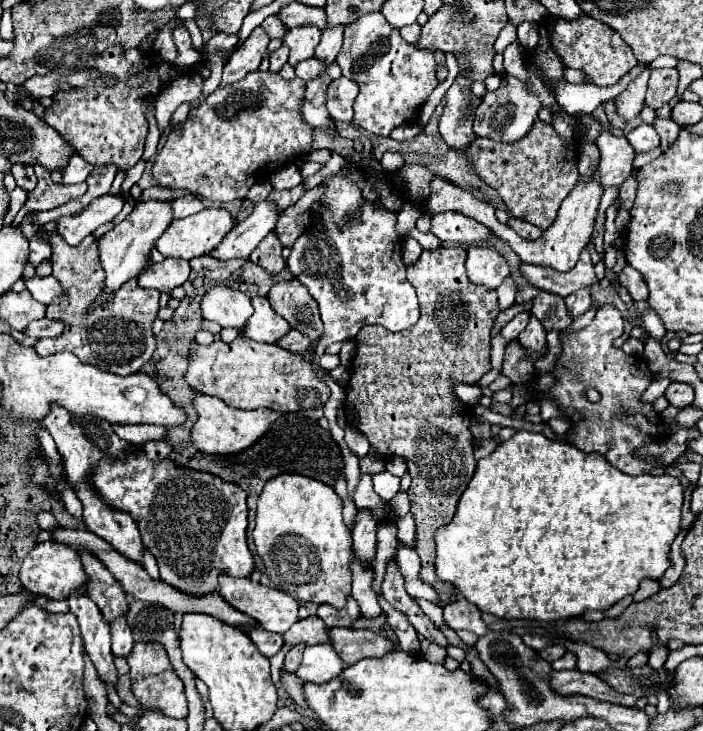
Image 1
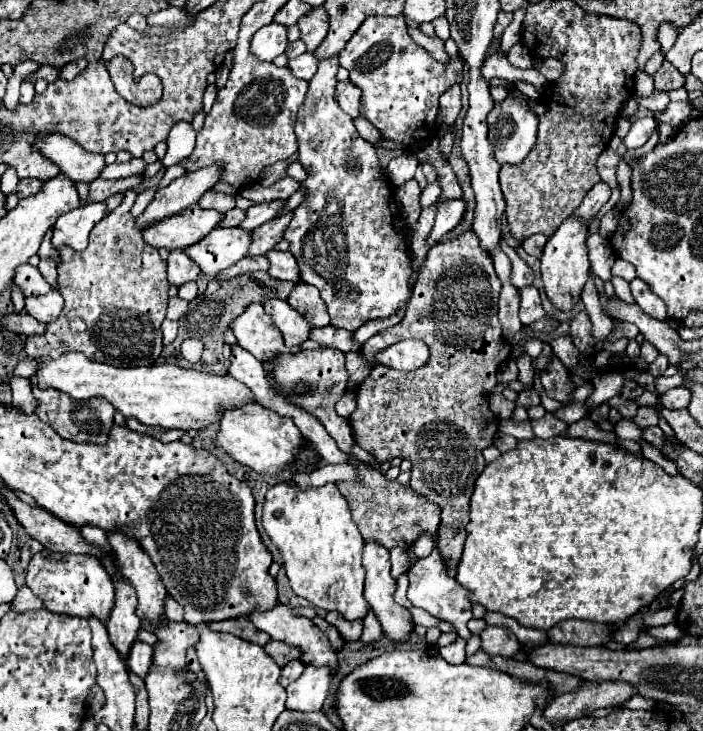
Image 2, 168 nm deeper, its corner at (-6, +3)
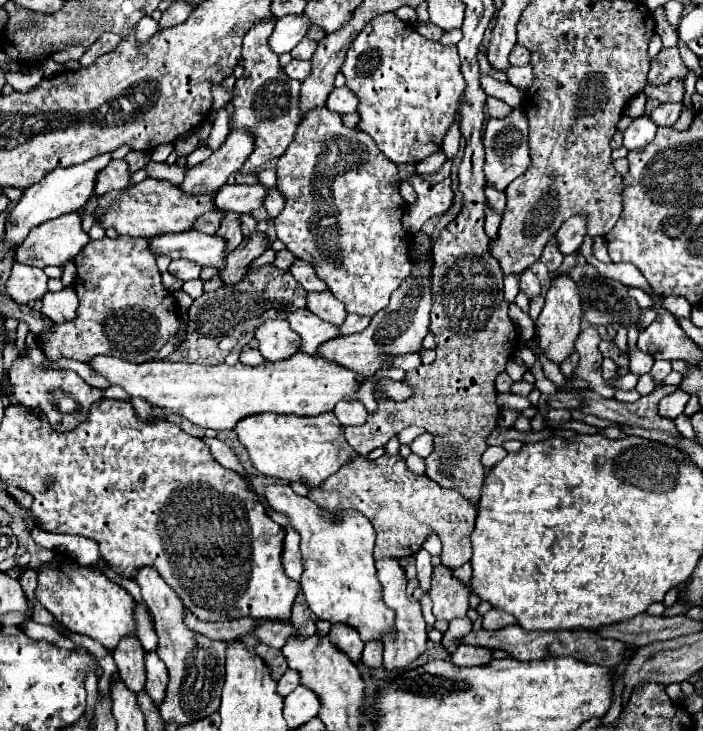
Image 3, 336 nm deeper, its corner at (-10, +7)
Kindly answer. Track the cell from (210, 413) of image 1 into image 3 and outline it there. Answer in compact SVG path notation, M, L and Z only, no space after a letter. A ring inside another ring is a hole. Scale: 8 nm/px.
M269 412L267 414L253 414L251 418L241 418L239 420L239 424L235 426L235 434L237 434L239 442L247 448L253 466L263 476L271 476L271 478L279 478L279 480L289 480L289 482L305 478L311 488L319 486L325 478L335 474L355 454L355 450L343 438L343 428L341 428L341 424L339 424L339 420L335 418L333 412L319 414L315 418L279 416L279 414L269 414Z

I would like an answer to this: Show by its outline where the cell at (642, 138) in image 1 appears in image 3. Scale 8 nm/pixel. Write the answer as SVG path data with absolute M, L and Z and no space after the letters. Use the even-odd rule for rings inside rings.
M649 116L635 118L631 126L623 132L623 146L627 150L639 150L655 138L655 132L657 132L657 126L655 122L651 122Z

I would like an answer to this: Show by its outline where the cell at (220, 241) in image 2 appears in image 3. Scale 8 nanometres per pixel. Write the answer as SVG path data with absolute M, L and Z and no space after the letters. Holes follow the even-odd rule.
M199 230L165 234L151 238L151 250L155 254L165 254L169 258L187 258L201 266L213 266L219 272L223 270L223 262L227 262L227 244L217 234L205 234Z

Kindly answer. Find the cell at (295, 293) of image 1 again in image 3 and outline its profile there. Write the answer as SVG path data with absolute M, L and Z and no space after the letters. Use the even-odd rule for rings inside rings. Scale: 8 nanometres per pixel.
M329 290L307 292L307 310L311 310L321 320L331 322L335 326L341 326L347 316L345 306Z

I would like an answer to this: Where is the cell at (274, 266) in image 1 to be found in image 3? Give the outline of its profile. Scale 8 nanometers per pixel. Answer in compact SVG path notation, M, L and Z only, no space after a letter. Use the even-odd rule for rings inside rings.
M299 258L291 264L289 274L295 276L295 280L297 280L307 292L319 292L319 290L325 290L325 288L327 288L327 286L317 278L315 270L313 270L307 262L303 262L303 260L299 260Z

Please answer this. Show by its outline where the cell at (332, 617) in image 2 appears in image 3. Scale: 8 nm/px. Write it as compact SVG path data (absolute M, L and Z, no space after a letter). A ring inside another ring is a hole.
M333 624L331 632L329 632L329 640L343 650L353 662L361 660L361 652L363 652L363 640L359 638L359 634L355 634L355 630L351 630L351 626L343 626L343 624Z

